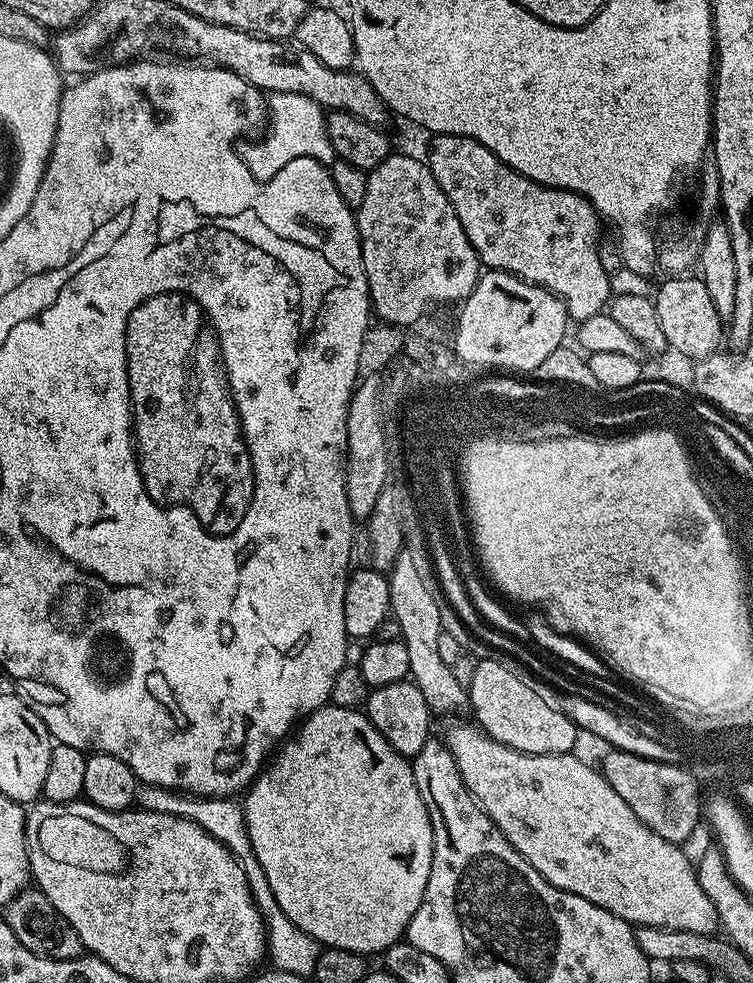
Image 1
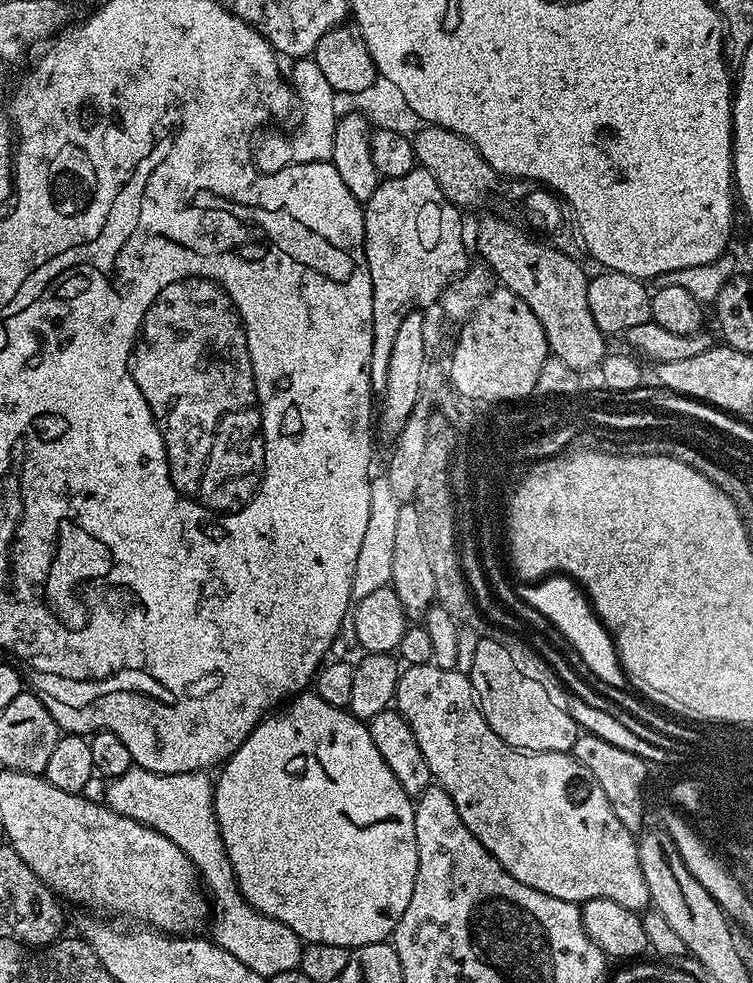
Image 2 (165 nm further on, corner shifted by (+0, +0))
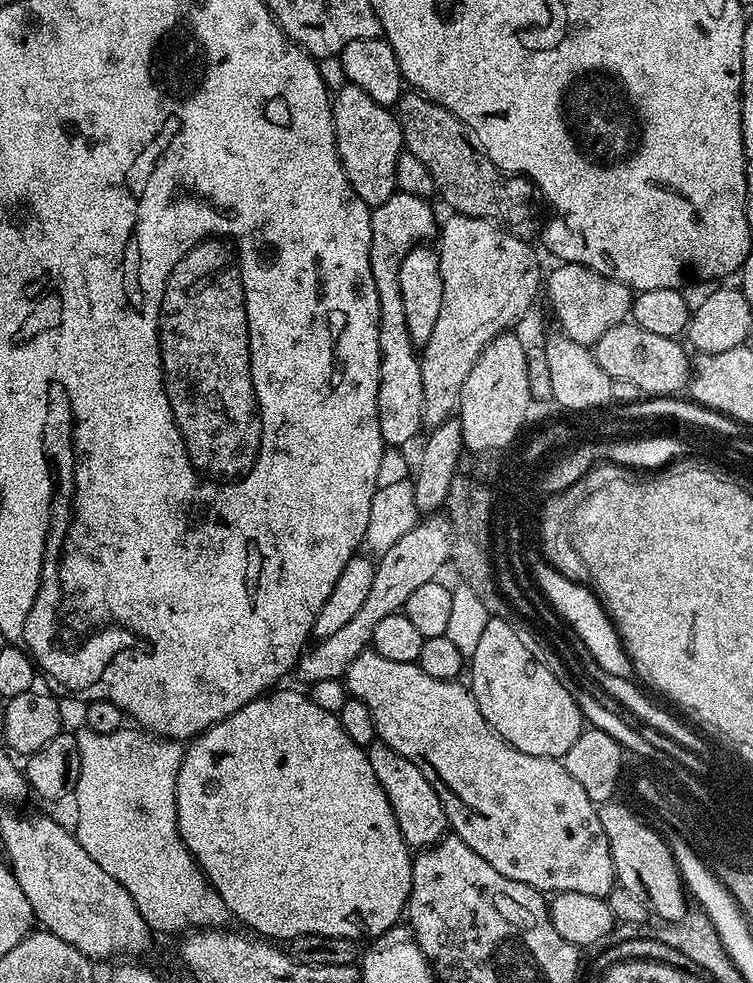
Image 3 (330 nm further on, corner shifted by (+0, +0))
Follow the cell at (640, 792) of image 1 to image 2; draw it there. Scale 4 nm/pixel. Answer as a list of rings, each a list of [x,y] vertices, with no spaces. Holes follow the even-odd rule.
[[[580,732],[577,735],[570,753],[575,760],[582,762],[594,778],[598,778],[598,786],[606,794],[606,802],[614,806],[614,814],[634,834],[645,827],[644,824],[644,783],[648,780],[649,765],[638,754],[630,754],[630,750],[618,750],[611,742],[605,742],[589,732]]]

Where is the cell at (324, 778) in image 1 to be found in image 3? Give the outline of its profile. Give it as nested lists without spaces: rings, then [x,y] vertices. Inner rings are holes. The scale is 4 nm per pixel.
[[[283,688],[269,691],[257,700],[250,701],[242,706],[242,710],[213,724],[187,745],[176,783],[176,821],[180,837],[214,890],[218,890],[222,902],[226,902],[229,913],[235,919],[237,916],[248,927],[245,929],[251,930],[257,937],[272,942],[290,942],[302,934],[322,934],[357,942],[371,942],[383,932],[397,927],[405,915],[412,885],[413,853],[402,838],[402,830],[398,830],[398,822],[394,818],[394,810],[390,810],[386,790],[382,790],[378,778],[374,778],[374,769],[368,761],[367,751],[359,748],[354,738],[342,730],[339,715],[322,710],[303,691],[300,693],[292,688]]]

